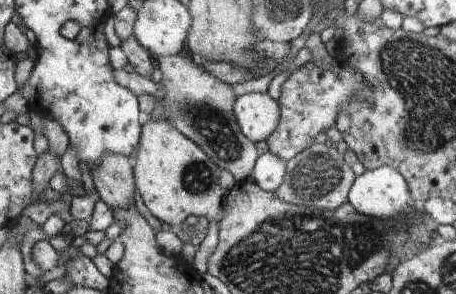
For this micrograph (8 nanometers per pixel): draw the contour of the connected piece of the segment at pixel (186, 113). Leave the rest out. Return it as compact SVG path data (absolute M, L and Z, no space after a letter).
M187 54L166 55L155 59L166 91L165 98L156 98L164 107L162 117L178 126L179 131L193 140L222 169L229 171L237 182L251 179L257 160L257 146L241 131L234 114L235 94L228 83L211 76Z

